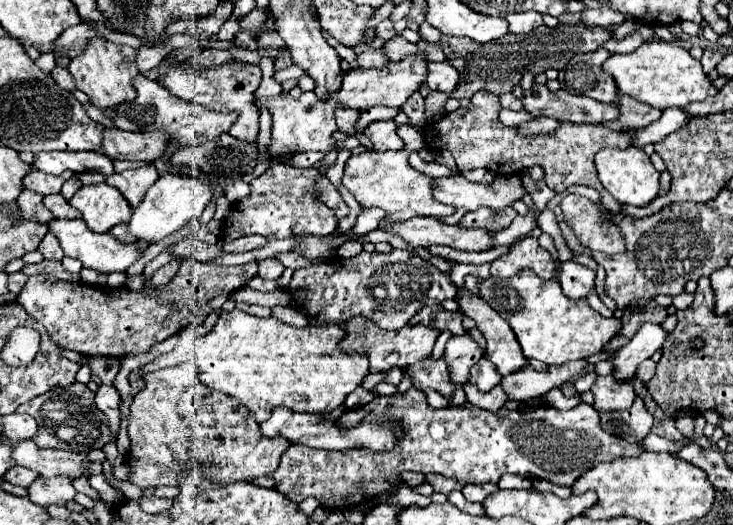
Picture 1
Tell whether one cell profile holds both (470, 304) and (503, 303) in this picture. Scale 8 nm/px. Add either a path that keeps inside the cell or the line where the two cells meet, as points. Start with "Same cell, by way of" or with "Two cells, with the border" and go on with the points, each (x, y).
Two cells, with the border (464, 287), (465, 290), (479, 295), (491, 308), (494, 308), (507, 320), (523, 349), (523, 354), (528, 359)

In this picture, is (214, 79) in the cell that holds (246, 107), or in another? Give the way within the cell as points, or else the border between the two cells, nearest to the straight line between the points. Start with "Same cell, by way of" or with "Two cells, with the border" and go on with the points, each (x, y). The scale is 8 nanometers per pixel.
Same cell, by way of (228, 96)

